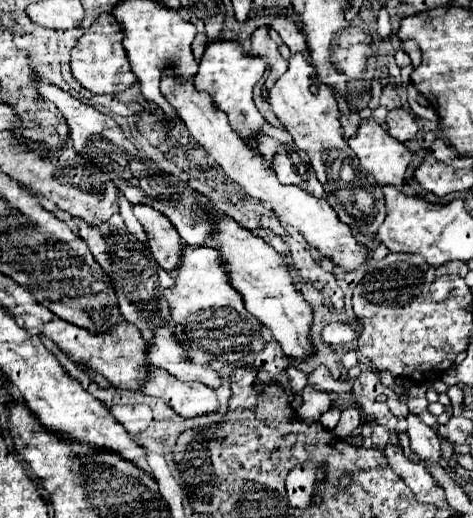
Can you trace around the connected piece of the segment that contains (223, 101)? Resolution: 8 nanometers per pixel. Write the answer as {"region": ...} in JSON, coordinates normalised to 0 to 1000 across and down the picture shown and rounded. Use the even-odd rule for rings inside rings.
{"region":[[[455,79],[455,83],[442,83],[438,87],[433,106],[421,118],[421,137],[416,137],[412,153],[408,153],[412,156],[412,168],[421,176],[438,176],[442,183],[450,183],[455,203],[484,222],[488,245],[518,272],[531,272],[531,264],[560,237],[560,230],[543,214],[543,207],[535,199],[535,187],[531,187],[539,160],[560,141],[560,129],[564,129],[564,122],[552,110],[539,110],[539,106],[518,102],[505,83],[497,83],[497,79]]]}

